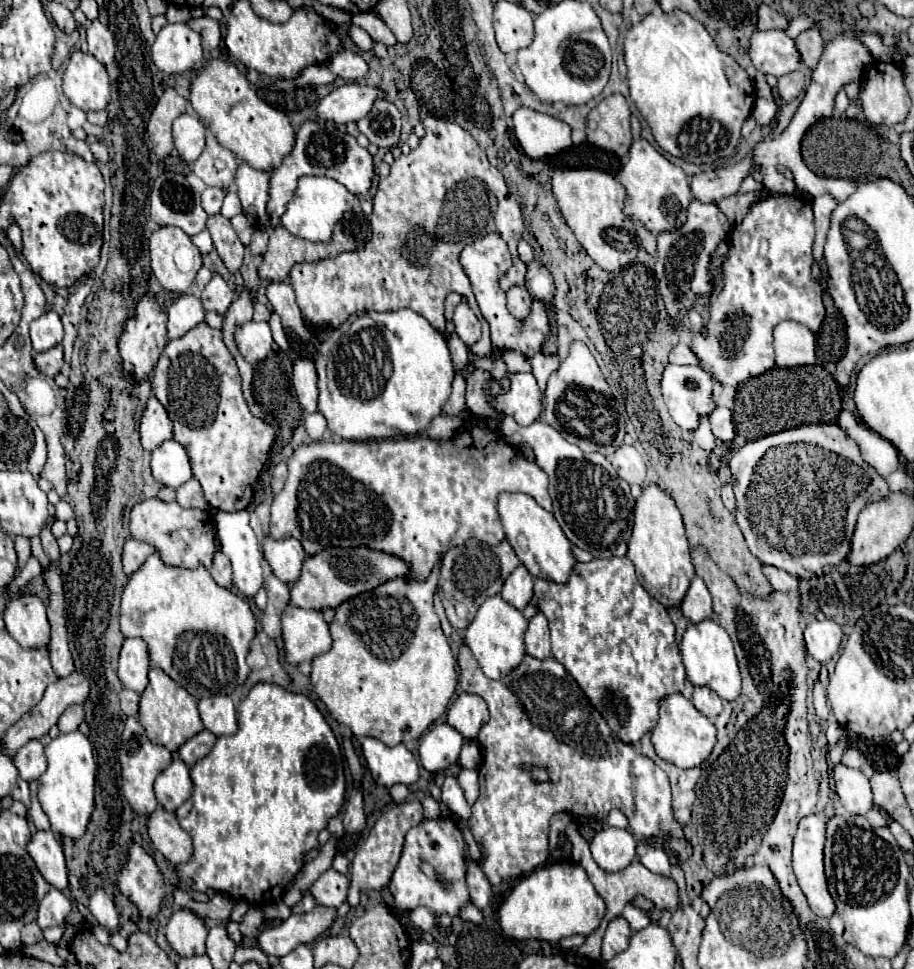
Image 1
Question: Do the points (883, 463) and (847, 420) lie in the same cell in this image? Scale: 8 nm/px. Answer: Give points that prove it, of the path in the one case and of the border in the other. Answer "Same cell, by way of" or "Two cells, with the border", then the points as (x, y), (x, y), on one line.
Same cell, by way of (868, 441)

